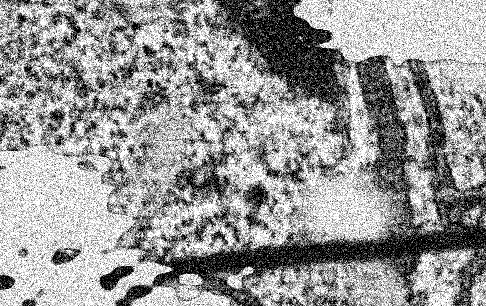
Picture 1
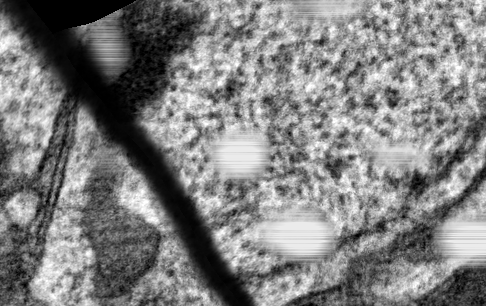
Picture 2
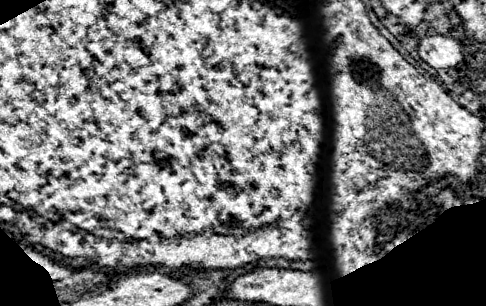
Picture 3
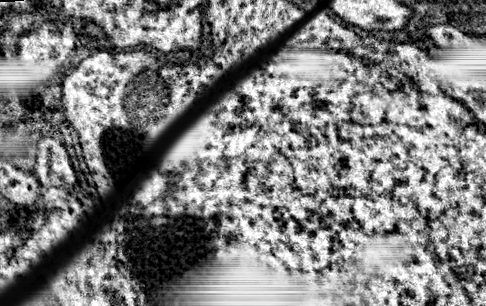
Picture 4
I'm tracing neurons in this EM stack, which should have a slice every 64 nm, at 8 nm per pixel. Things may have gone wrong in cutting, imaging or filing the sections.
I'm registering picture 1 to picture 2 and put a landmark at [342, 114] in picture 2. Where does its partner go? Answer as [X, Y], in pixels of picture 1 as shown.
[99, 125]

